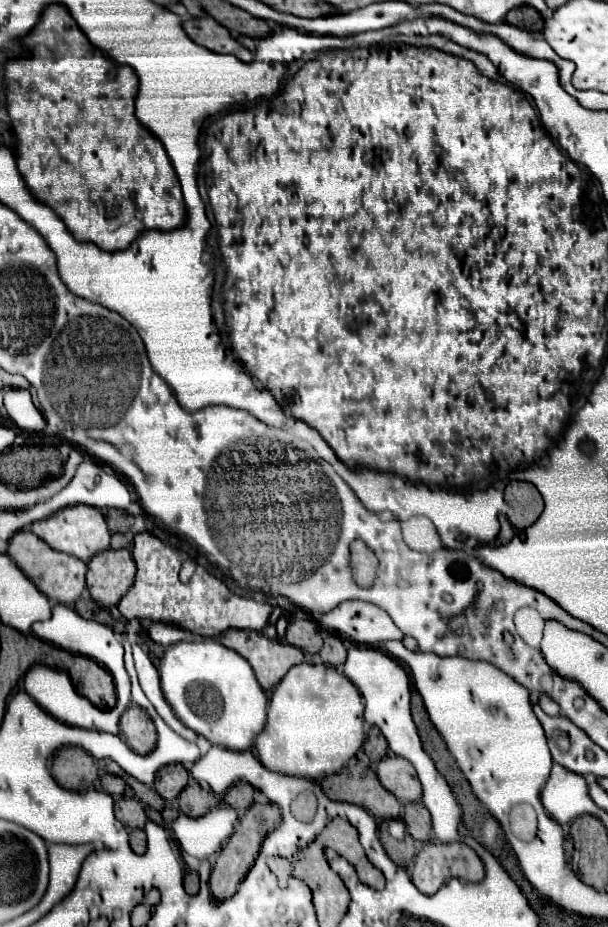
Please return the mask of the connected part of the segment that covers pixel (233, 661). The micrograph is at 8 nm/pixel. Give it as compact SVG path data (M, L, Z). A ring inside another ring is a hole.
M204 638L202 642L178 642L166 648L158 672L168 704L188 728L204 736L208 742L228 750L244 752L254 746L254 738L266 724L268 698L258 682L254 682L254 670L250 670L246 660L238 658L234 650L226 650L226 646L214 638ZM210 698L222 698L222 708L214 710L214 704L208 704Z

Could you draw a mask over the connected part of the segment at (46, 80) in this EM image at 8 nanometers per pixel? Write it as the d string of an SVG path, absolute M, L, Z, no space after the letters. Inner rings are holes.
M56 4L48 6L44 10L44 16L38 22L38 26L28 34L28 38L24 38L24 42L30 48L30 58L16 58L16 60L6 62L8 114L12 118L12 128L14 128L14 134L18 138L16 162L18 162L18 170L20 170L24 182L28 184L28 188L34 194L36 200L50 206L64 220L64 224L68 226L68 230L72 232L72 236L78 242L94 242L98 248L108 250L108 252L124 250L146 230L166 232L166 230L182 228L186 224L186 204L182 200L182 192L180 192L176 172L174 172L174 168L168 160L168 154L166 154L162 142L148 128L144 128L134 116L134 98L136 98L136 92L138 92L138 76L134 74L134 70L130 66L120 66L116 62L112 62L96 46L92 46L88 42L88 38L82 34L82 30L74 24L72 16L66 14L66 12L68 10L64 6L56 6Z

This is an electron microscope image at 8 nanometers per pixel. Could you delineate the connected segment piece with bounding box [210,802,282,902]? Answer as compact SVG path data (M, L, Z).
M256 802L248 808L248 812L240 820L240 826L234 828L234 834L222 846L218 860L216 860L216 866L212 868L210 894L214 896L214 900L222 902L222 900L228 900L234 896L234 892L238 890L238 884L244 880L244 876L248 874L248 870L252 868L252 864L258 856L262 840L280 824L280 820L282 820L282 814L280 814L280 808L276 804L258 804Z

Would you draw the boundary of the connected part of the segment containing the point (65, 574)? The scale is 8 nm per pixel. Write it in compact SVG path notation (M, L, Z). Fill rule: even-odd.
M20 530L18 534L14 534L10 538L10 546L8 546L8 556L16 562L16 566L38 586L38 590L46 596L52 598L60 604L72 606L76 602L76 598L82 594L82 590L86 588L84 576L86 576L86 564L70 554L64 552L56 552L52 550L46 542L42 542L42 538L38 538L36 534L32 534L30 530Z

